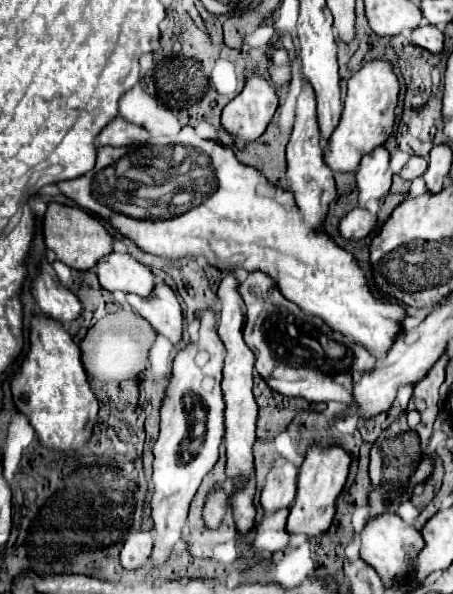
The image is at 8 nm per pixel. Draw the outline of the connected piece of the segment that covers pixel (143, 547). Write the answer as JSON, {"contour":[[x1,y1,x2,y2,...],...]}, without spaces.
{"contour":[[132,529,124,541,124,547,120,551,120,563,126,569,136,569,146,563,152,551,152,535,150,531]]}

